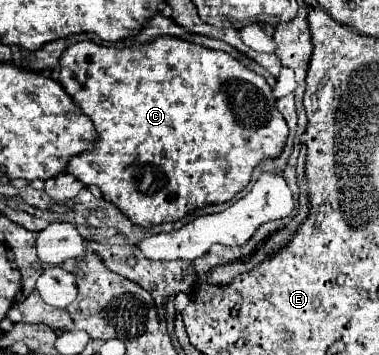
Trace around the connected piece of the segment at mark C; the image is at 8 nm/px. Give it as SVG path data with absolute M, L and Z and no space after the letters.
M161 35L153 39L151 43L143 45L131 45L131 47L107 47L107 45L97 45L93 41L79 41L69 45L61 59L59 59L59 83L63 89L71 95L71 99L81 107L81 111L91 117L97 139L93 141L93 149L83 151L75 157L69 159L67 163L67 173L75 175L83 185L97 185L103 193L103 197L111 203L115 203L133 223L141 227L151 227L167 221L177 221L183 219L189 211L203 207L207 203L223 203L233 199L251 179L251 173L255 165L263 159L277 157L285 145L289 127L283 119L283 115L275 107L275 97L271 93L271 87L265 83L265 79L247 67L243 67L237 59L233 59L229 53L223 51L213 51L201 45L193 45L185 39L173 39L173 35Z

